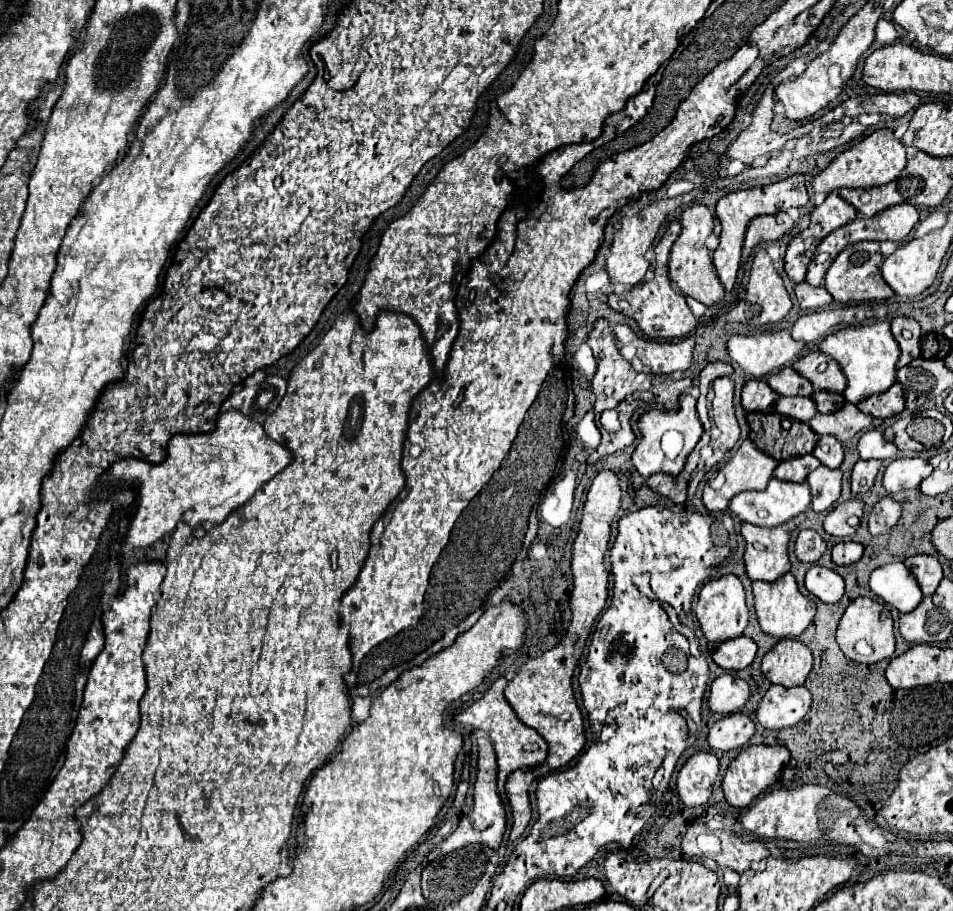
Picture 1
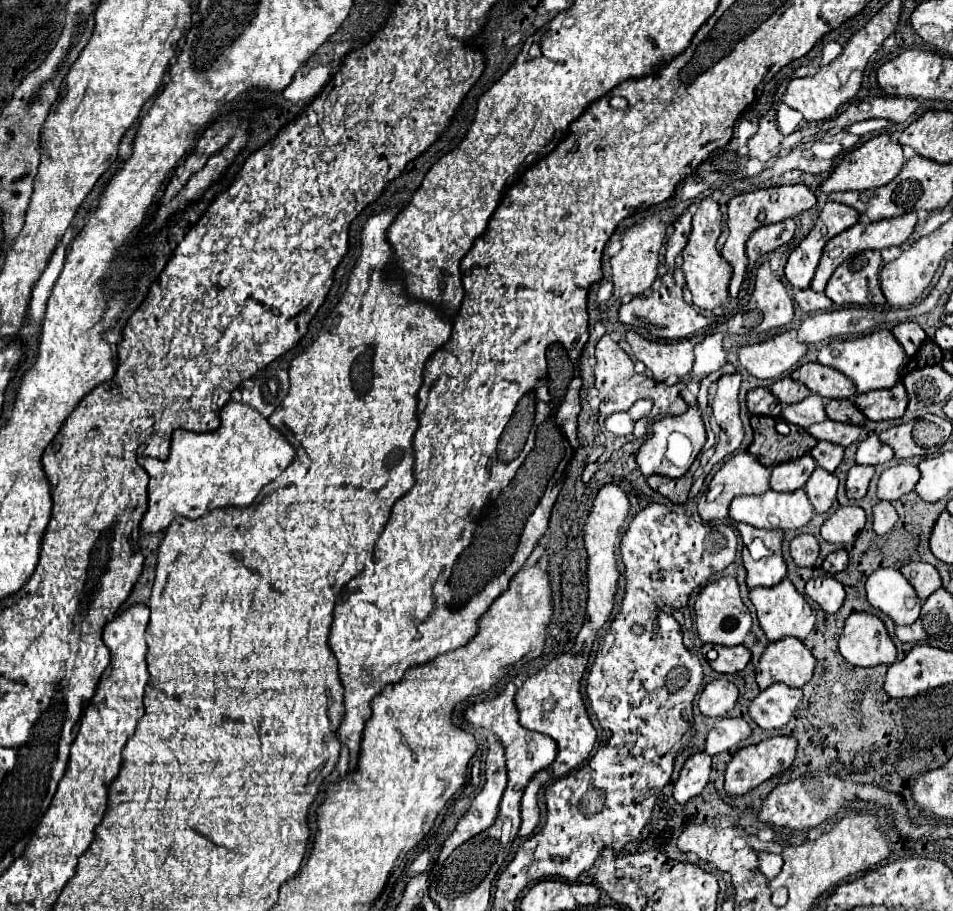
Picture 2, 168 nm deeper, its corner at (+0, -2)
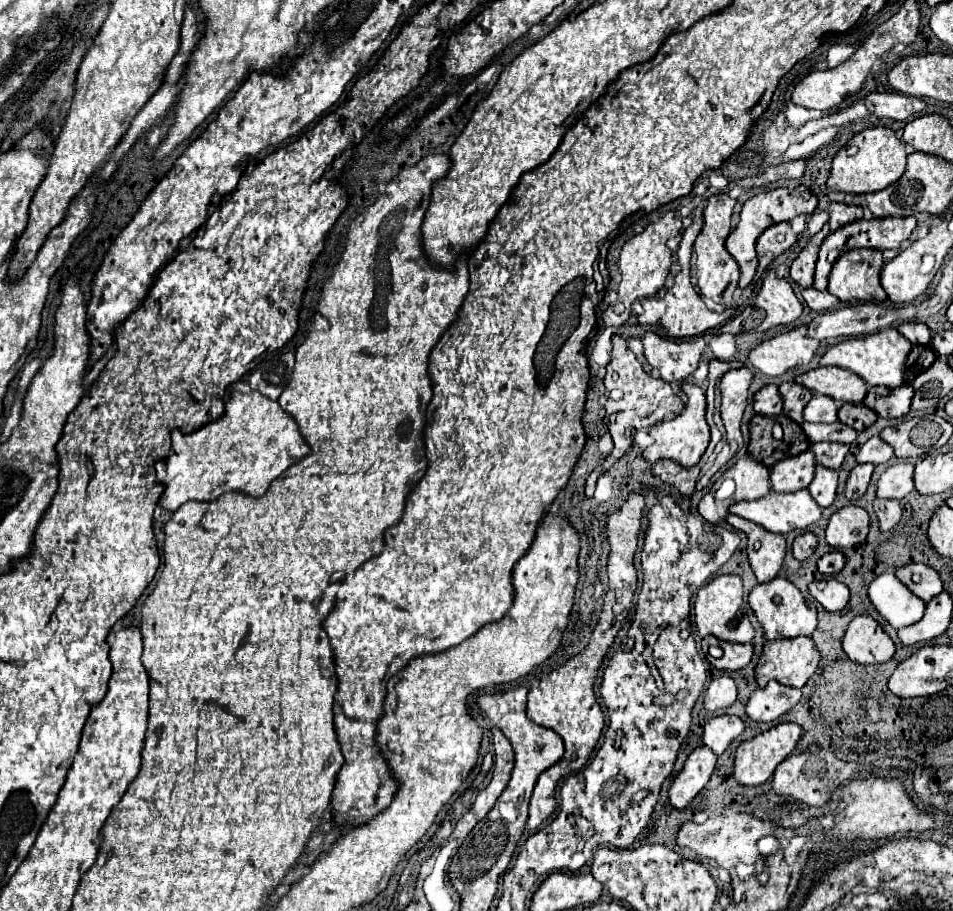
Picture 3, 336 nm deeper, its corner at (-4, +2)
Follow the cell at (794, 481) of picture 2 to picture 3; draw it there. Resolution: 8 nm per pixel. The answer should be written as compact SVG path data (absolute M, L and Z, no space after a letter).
M811 450L785 458L771 468L771 486L775 492L797 492L811 484L815 474L815 456Z

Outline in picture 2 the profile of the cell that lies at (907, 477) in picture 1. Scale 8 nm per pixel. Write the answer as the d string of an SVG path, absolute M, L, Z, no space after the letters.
M897 464L887 468L881 476L879 476L879 484L877 484L877 498L879 500L887 500L893 502L897 498L901 498L903 494L915 490L915 484L919 480L919 470L913 464Z

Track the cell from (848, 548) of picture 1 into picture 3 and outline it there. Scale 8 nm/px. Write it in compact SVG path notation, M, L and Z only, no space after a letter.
M833 550L833 552L825 554L825 556L817 562L817 568L819 568L821 574L837 574L839 570L843 570L845 560L847 560L847 558L845 558L841 552Z

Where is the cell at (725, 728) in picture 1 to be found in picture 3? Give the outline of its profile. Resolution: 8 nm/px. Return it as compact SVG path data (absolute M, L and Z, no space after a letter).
M721 714L715 716L713 720L709 720L703 728L703 742L705 746L709 746L715 754L723 754L727 750L727 746L743 734L745 730L745 722L739 716L731 716L731 714Z

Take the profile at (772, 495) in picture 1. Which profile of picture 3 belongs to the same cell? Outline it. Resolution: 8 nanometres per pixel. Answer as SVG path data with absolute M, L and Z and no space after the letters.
M797 490L795 494L777 494L777 492L769 492L767 496L761 496L757 500L741 500L729 506L731 514L737 514L745 520L751 520L763 528L767 528L769 532L777 532L777 534L787 534L791 530L801 530L807 528L809 524L817 522L821 518L819 514L819 504L813 500L813 496L809 494L809 490Z

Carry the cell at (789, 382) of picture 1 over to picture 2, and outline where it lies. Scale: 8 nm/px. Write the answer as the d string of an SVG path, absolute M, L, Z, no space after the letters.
M791 378L777 380L777 382L771 386L771 392L777 396L777 400L779 400L781 404L795 404L795 402L801 402L803 398L807 398L807 396L811 394L803 384L797 384L797 382L791 380Z

